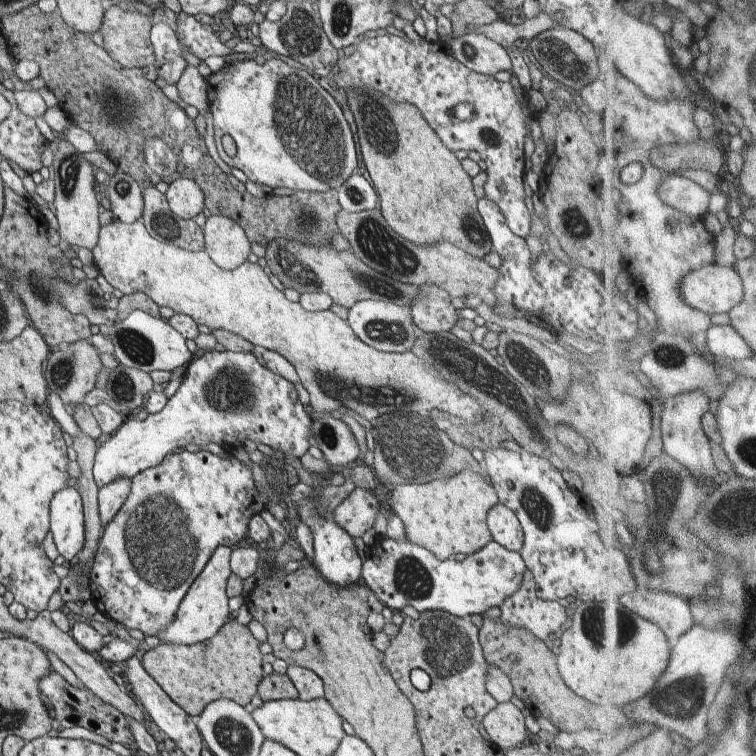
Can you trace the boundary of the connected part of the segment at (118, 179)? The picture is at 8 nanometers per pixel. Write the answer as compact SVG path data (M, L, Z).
M118 170L101 191L110 200L114 219L130 224L141 218L144 210L143 189L128 173Z

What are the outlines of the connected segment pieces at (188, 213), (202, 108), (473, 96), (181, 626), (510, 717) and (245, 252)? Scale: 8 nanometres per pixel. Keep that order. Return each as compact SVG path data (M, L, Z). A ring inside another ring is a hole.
M188 178L172 182L165 195L172 212L182 219L192 219L200 212L206 212L202 190Z
M187 64L180 80L177 82L180 98L198 109L200 114L206 114L209 109L207 83L198 68Z
M380 34L379 35L367 35L364 40L358 40L354 45L354 52L350 54L350 56L346 56L342 54L344 58L338 58L338 62L336 62L336 66L338 66L338 76L336 76L336 86L338 88L342 88L342 90L356 90L356 88L372 88L372 90L376 90L376 92L382 92L384 96L388 96L394 100L394 102L398 102L398 104L402 102L410 102L410 104L414 104L416 108L422 113L422 116L428 121L430 124L430 128L438 134L438 138L442 140L442 144L445 144L450 150L466 150L470 152L470 150L474 150L474 152L479 152L481 158L486 163L486 176L488 176L486 180L486 184L484 184L484 194L486 198L490 198L494 204L498 205L498 208L502 210L502 214L504 218L506 218L506 224L508 224L508 228L512 230L512 232L518 237L525 238L530 234L530 225L531 220L534 218L528 211L528 208L525 203L524 194L524 186L523 178L526 174L526 156L524 155L524 144L527 135L532 134L532 130L530 128L532 120L535 118L532 114L532 110L528 106L528 99L525 96L524 99L527 102L526 108L528 112L525 114L523 112L522 101L517 98L516 91L514 90L510 81L508 82L499 82L496 80L494 76L488 76L487 74L477 73L473 70L470 70L464 64L458 62L450 52L447 50L447 45L443 42L427 42L425 39L422 40L406 40L406 38L402 38L402 36L397 36L396 34ZM459 103L467 103L473 106L475 116L471 120L461 120L456 118L454 115L454 107Z
M226 545L218 546L211 553L210 560L196 577L192 586L186 592L186 596L180 602L180 608L176 612L174 622L158 634L159 642L169 642L170 644L192 645L210 639L214 636L222 625L233 615L228 609L228 598L226 587L228 579L233 573L230 568L230 557L232 550Z
M511 701L497 704L494 710L485 714L483 725L494 747L501 751L520 747L528 741L525 716Z
M208 214L202 235L205 251L222 270L234 270L248 261L251 253L248 236L230 216Z

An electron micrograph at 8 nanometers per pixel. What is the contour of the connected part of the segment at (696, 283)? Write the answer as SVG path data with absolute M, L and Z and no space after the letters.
M716 263L694 270L682 286L686 300L694 308L711 315L731 313L746 300L746 282L734 267Z

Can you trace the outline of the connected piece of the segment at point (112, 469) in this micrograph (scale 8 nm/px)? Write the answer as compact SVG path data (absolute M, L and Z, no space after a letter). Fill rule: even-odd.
M208 351L200 358L191 361L187 373L174 396L166 401L166 406L156 414L149 414L145 420L126 419L118 430L105 438L104 444L97 448L93 464L93 477L97 487L102 488L118 478L131 478L148 468L158 466L168 454L184 449L188 444L205 446L208 443L218 444L229 451L240 448L242 440L250 440L255 447L260 447L268 453L282 457L291 454L301 458L310 449L309 437L312 420L304 410L304 405L298 398L295 384L287 378L272 372L258 361L251 352Z

